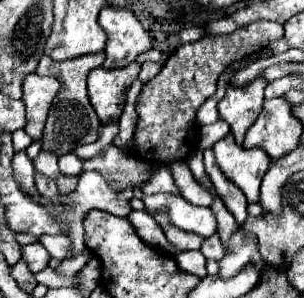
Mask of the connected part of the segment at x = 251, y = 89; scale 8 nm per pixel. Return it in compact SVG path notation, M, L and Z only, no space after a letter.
M258 75L244 87L228 85L224 99L218 103L220 117L230 125L238 145L242 145L246 131L254 125L258 113L262 111L266 85L268 81L262 75Z

